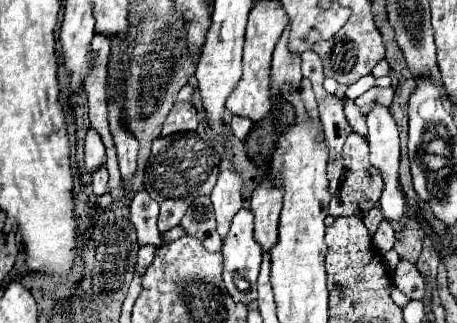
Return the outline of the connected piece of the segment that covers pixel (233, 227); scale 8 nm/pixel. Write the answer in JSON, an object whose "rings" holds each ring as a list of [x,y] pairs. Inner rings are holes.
{"rings":[[[240,209],[234,217],[232,217],[232,223],[230,223],[230,231],[226,233],[224,237],[224,243],[222,243],[222,257],[224,257],[224,269],[222,269],[222,279],[226,283],[226,289],[228,293],[240,301],[240,303],[250,303],[256,299],[256,277],[258,277],[258,271],[260,271],[260,261],[262,261],[262,247],[260,243],[256,243],[254,239],[254,215],[248,211],[248,209]],[[242,277],[248,281],[250,289],[246,291],[240,291],[236,287],[236,279]]]}

